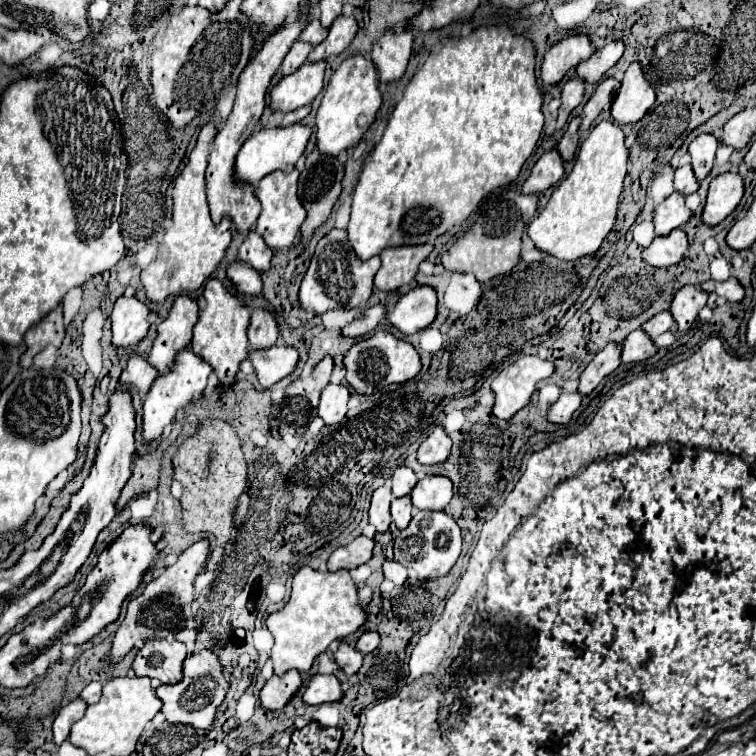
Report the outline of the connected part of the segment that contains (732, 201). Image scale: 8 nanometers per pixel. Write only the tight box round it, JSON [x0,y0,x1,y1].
[702,173,744,225]

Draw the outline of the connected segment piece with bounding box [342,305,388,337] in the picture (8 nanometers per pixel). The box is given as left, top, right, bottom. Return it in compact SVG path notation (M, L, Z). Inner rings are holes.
M374 305L374 307L370 307L370 309L366 309L362 317L358 317L358 319L354 319L350 325L346 325L346 327L342 329L342 333L344 333L346 337L364 337L364 335L372 333L372 331L380 325L380 321L386 317L386 313L388 313L388 307L384 307L384 305Z

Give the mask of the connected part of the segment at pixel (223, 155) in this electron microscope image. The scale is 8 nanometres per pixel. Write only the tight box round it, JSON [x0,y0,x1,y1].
[206,3,312,233]

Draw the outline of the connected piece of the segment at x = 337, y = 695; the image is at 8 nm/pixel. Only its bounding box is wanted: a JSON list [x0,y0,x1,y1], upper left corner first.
[304,675,344,705]

